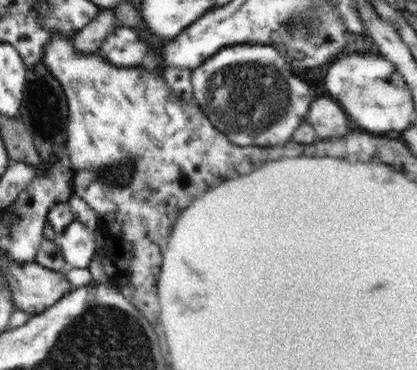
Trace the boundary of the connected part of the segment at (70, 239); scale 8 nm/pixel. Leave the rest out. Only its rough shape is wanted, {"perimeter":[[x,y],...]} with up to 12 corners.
{"perimeter":[[76,219],[55,243],[68,267],[86,269],[94,233]]}

